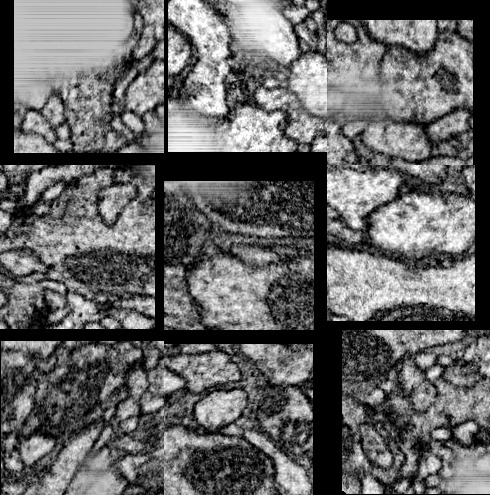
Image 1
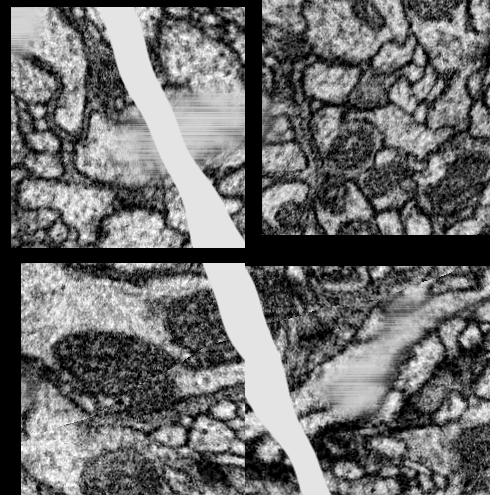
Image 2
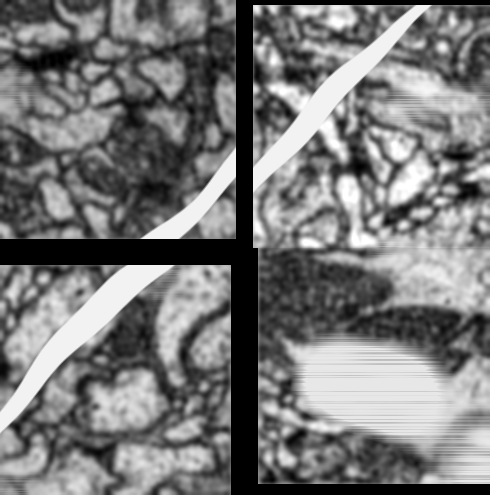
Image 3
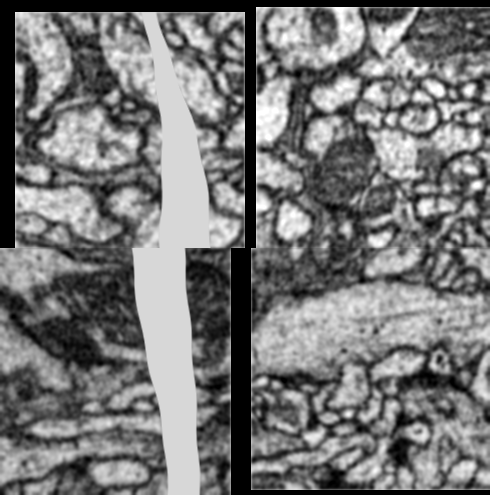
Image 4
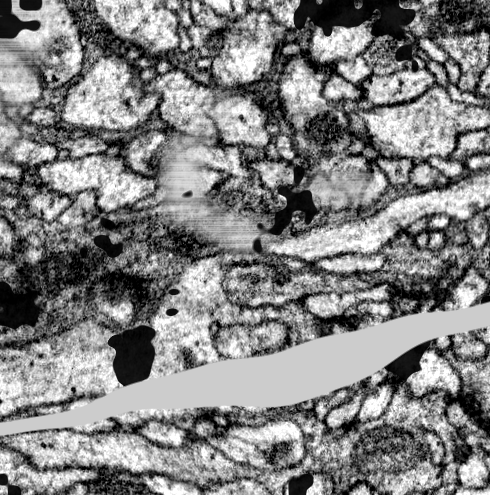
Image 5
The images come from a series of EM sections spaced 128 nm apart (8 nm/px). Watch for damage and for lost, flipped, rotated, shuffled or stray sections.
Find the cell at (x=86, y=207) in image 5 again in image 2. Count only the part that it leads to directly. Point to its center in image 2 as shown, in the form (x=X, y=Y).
(x=56, y=233)

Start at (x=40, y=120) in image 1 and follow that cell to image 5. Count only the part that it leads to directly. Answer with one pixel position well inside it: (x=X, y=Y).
(x=337, y=89)

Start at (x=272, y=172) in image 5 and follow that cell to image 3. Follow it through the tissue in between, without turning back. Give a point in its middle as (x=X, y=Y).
(x=217, y=220)

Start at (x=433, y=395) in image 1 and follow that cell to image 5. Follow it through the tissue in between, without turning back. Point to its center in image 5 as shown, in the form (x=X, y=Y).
(x=168, y=435)

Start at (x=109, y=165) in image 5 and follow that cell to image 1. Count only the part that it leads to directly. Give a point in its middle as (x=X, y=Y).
(x=351, y=192)

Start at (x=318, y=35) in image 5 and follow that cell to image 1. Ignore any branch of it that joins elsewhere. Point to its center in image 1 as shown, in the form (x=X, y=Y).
(x=398, y=139)

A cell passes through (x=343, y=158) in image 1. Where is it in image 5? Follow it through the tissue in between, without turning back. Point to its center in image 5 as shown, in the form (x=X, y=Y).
(x=128, y=9)

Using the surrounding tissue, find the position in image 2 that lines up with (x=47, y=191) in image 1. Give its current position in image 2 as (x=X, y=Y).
(x=407, y=361)

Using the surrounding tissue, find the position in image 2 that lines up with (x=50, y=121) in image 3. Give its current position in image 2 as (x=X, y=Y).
(x=445, y=122)

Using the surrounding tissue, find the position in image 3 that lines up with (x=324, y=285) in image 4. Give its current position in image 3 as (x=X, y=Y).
(x=410, y=45)

